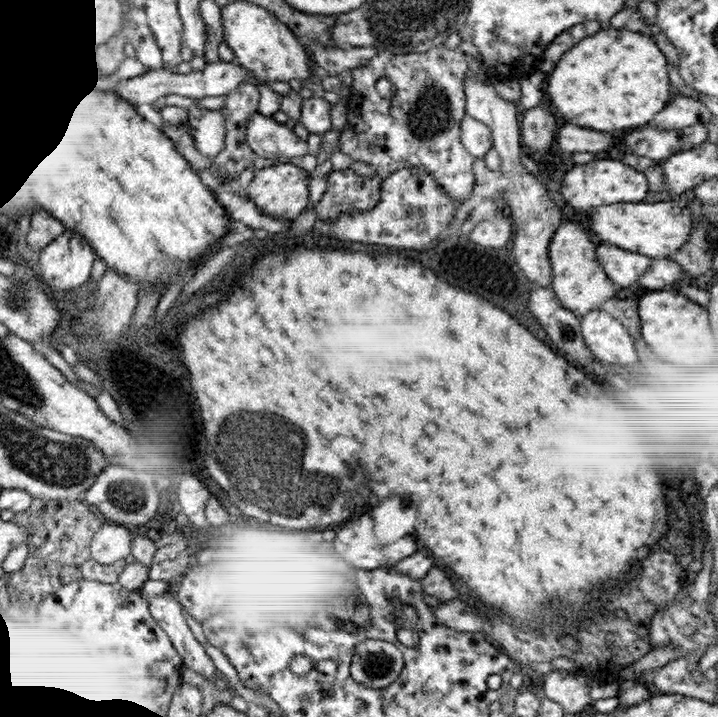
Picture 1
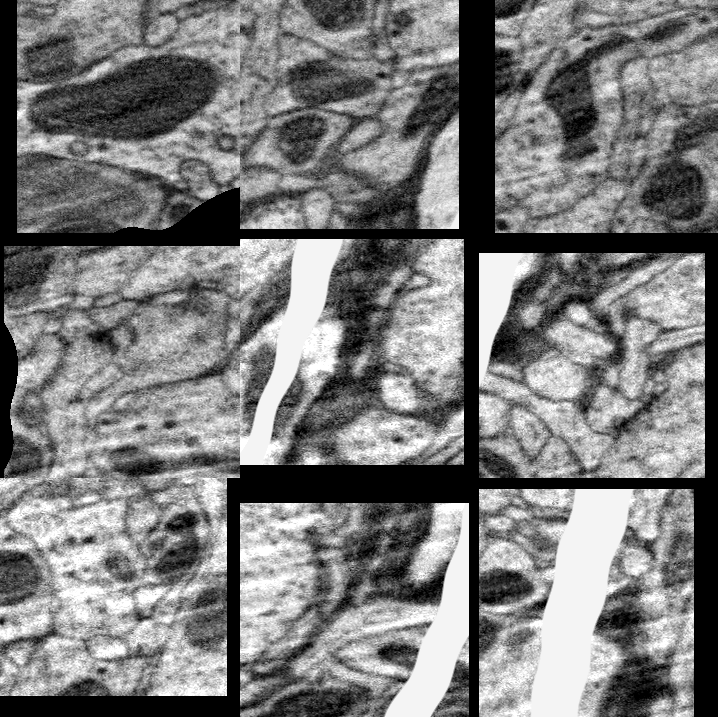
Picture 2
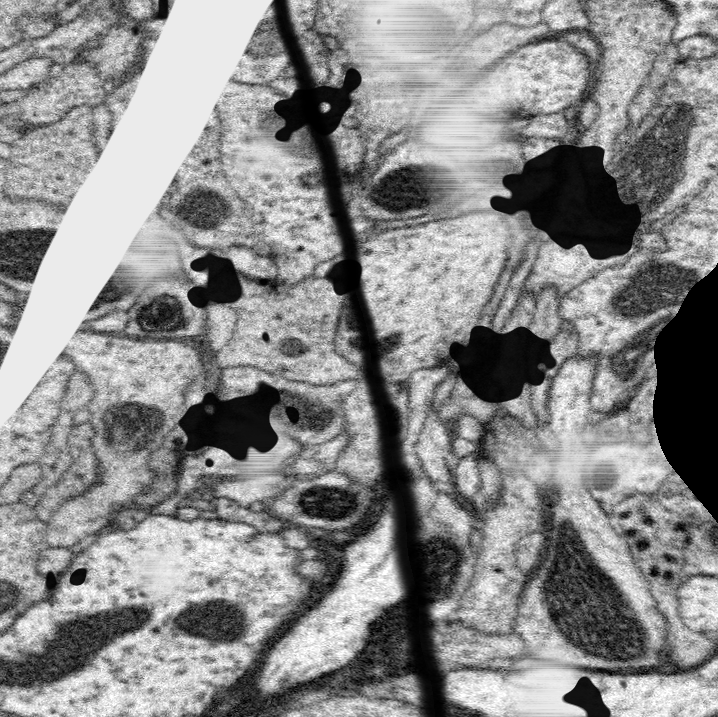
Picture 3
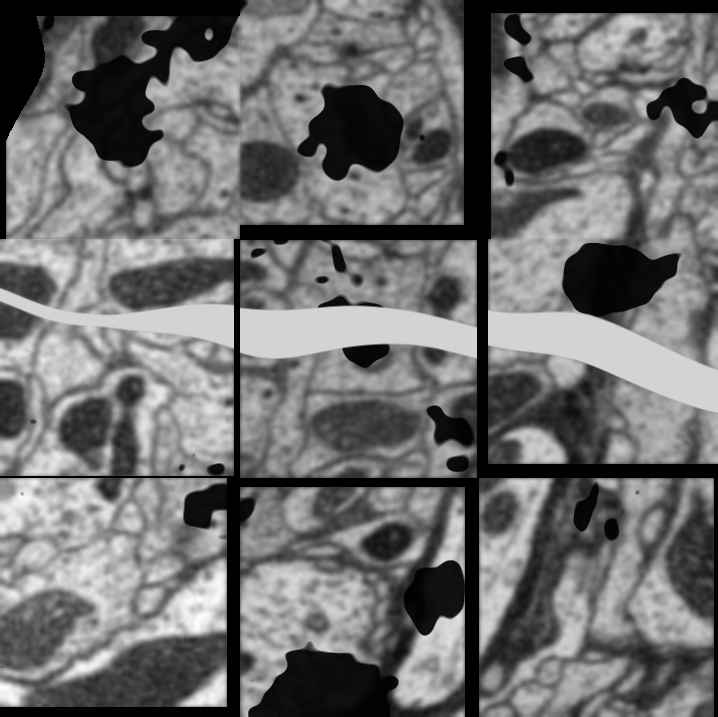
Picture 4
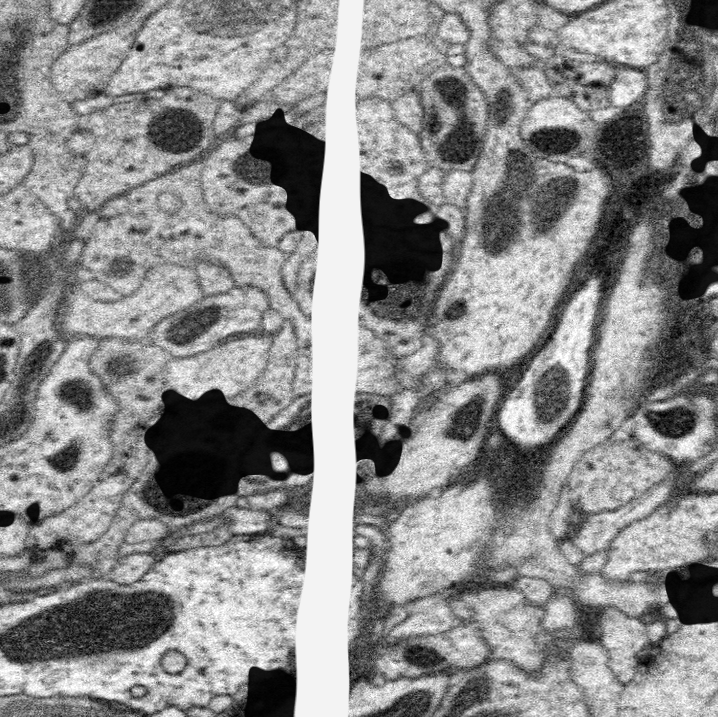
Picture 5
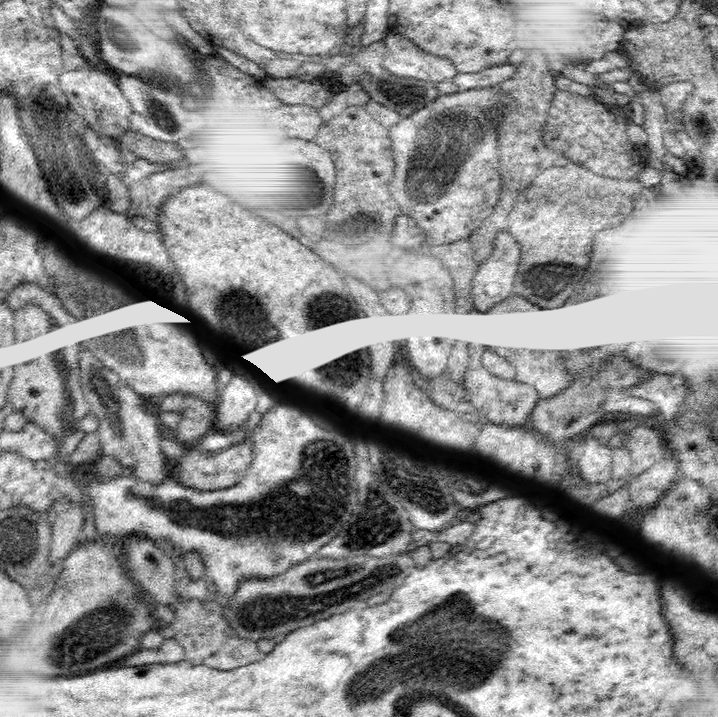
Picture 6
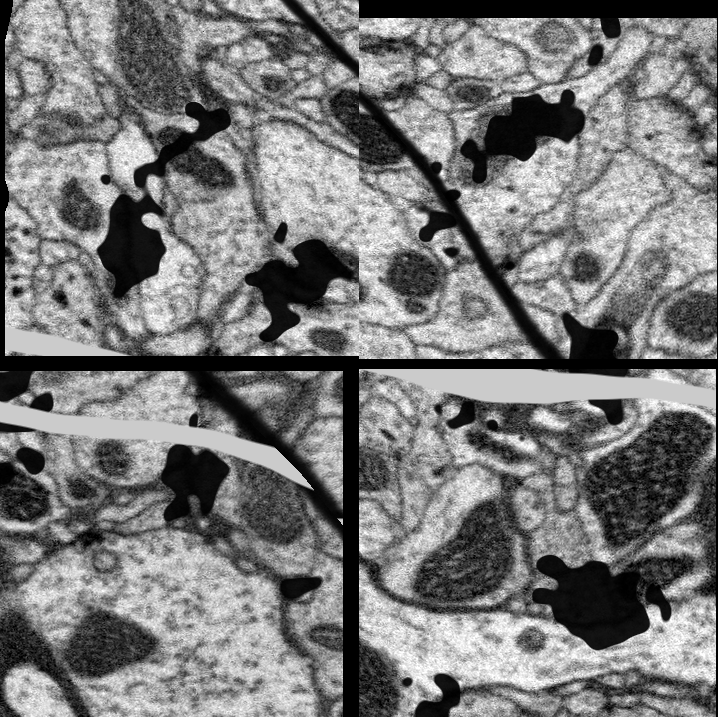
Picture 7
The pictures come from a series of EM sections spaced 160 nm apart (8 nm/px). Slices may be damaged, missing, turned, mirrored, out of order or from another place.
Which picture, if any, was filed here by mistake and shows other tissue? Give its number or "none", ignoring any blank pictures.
1

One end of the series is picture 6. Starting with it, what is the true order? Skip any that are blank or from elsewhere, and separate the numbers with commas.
6, 7, 3, 4, 2, 5

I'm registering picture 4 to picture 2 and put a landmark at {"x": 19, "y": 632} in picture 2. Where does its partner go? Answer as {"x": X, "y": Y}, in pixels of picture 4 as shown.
{"x": 297, "y": 215}

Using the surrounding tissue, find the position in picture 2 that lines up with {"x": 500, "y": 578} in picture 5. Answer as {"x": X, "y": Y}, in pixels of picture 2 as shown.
{"x": 521, "y": 323}

